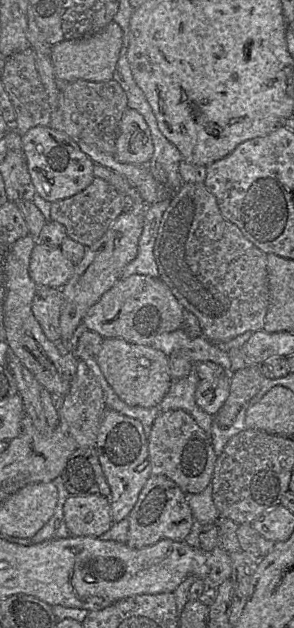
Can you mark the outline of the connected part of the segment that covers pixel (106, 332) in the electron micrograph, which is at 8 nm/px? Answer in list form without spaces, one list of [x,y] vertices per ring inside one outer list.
[[[131,275],[119,279],[99,301],[85,314],[82,325],[103,338],[121,338],[132,344],[151,345],[153,339],[163,333],[181,328],[184,308],[179,304],[167,285],[159,277]]]

